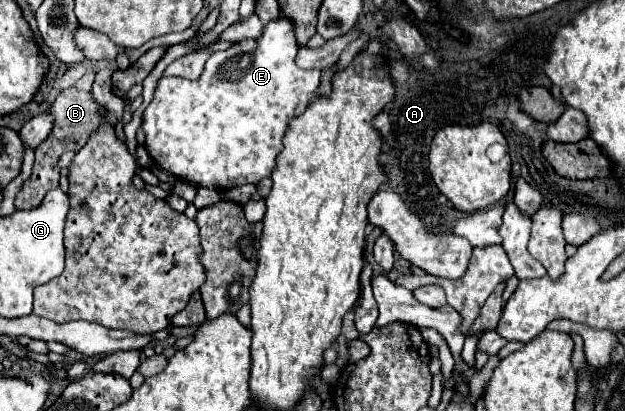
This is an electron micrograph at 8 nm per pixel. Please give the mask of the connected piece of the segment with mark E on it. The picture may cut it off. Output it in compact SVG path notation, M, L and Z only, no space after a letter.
M279 17L263 27L259 39L245 39L235 43L227 51L215 53L207 61L203 77L199 81L187 81L181 77L161 77L153 101L143 111L145 149L151 159L173 173L177 179L195 181L207 189L231 189L235 185L257 185L263 177L269 177L275 169L275 159L283 149L283 133L299 101L309 101L309 95L319 87L319 71L299 69L295 63L299 45L295 39L295 25L289 17Z

